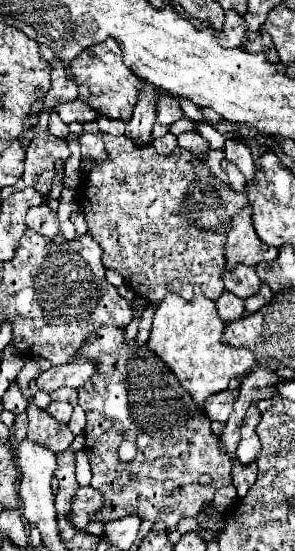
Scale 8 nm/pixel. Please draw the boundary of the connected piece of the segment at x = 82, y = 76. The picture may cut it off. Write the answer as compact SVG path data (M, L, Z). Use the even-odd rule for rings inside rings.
M112 37L84 49L82 55L72 59L70 71L74 73L78 85L78 99L88 103L96 113L122 121L128 121L132 117L132 109L138 101L138 91L144 83L122 63L122 51Z

